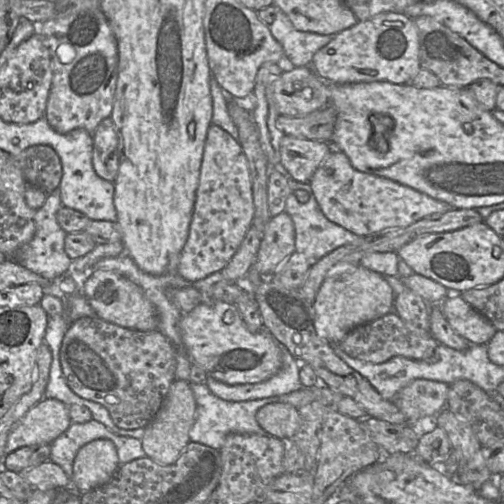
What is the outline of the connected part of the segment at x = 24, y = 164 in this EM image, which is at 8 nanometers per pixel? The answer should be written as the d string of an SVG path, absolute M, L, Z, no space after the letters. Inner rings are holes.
M31 146L14 156L14 160L27 184L47 194L59 187L62 178L62 164L51 146Z

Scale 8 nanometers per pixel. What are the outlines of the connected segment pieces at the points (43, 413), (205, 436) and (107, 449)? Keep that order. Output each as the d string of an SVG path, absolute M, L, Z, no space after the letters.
M44 397L13 426L5 455L25 446L51 444L71 423L68 406L57 399Z
M189 381L189 384L197 405L195 422L189 432L190 442L200 443L219 451L224 444L225 438L229 434L257 434L272 436L263 430L258 424L256 414L259 409L264 407L264 405L278 402L278 396L233 402L223 400L214 395L204 383L198 384Z
M97 439L85 444L73 463L71 488L84 493L108 483L120 467L114 444Z

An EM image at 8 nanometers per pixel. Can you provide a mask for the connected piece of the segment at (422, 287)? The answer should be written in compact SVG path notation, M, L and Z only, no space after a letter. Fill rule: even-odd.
M413 274L403 278L399 276L384 277L391 286L395 297L401 293L405 287L422 297L429 304L440 304L446 298L458 297L462 294L462 292L448 289L438 282L420 274Z

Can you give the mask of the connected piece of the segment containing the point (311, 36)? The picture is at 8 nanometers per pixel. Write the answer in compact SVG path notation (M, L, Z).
M279 9L269 29L283 47L285 61L290 67L311 65L314 54L333 38L332 35L297 30L285 13Z

